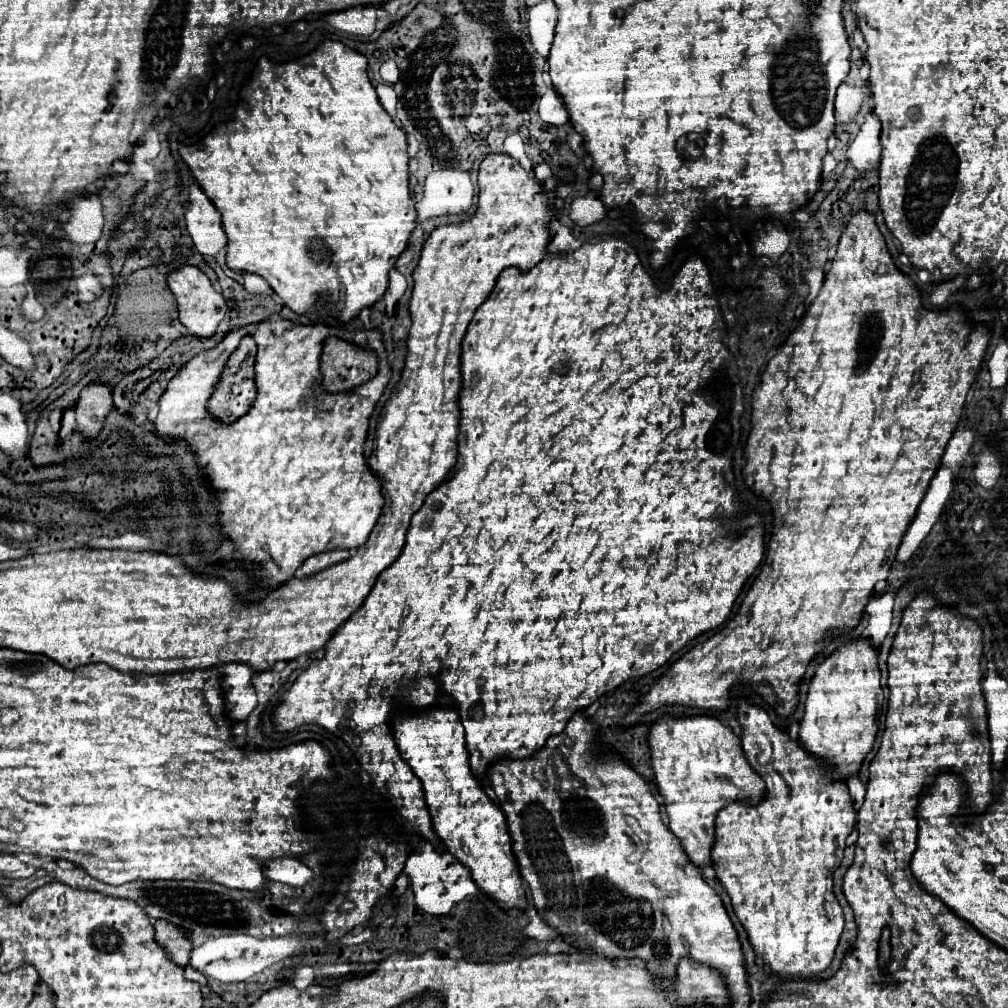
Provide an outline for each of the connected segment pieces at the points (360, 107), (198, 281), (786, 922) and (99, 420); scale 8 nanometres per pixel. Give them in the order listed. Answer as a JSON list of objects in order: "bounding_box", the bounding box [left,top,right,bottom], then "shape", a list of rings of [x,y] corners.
[{"bounding_box":[178,39,416,321],"shape":[[[324,39],[312,53],[298,57],[294,61],[286,63],[274,63],[268,57],[260,57],[260,63],[256,63],[256,69],[252,71],[252,77],[243,85],[241,99],[238,107],[234,109],[232,117],[226,123],[220,123],[212,133],[208,133],[202,143],[194,145],[178,145],[178,151],[184,159],[184,163],[190,167],[192,175],[196,177],[198,185],[204,189],[208,199],[214,203],[214,207],[222,215],[222,227],[228,237],[226,245],[226,265],[234,271],[250,271],[268,281],[268,285],[274,289],[274,293],[296,313],[306,313],[310,305],[316,301],[318,293],[334,293],[332,311],[338,321],[350,321],[360,313],[360,309],[376,303],[386,287],[388,287],[388,271],[396,265],[398,255],[408,243],[408,237],[414,229],[416,209],[410,199],[408,189],[408,153],[406,153],[406,133],[394,125],[394,121],[388,117],[384,107],[380,105],[380,99],[374,91],[374,85],[368,79],[368,61],[362,53],[348,49],[340,41]]]},{"bounding_box":[168,265,226,337],"shape":[[[182,265],[168,275],[168,287],[176,297],[180,321],[186,325],[190,335],[196,337],[212,337],[216,333],[218,323],[224,319],[226,313],[226,299],[212,287],[210,279],[194,265]]]},{"bounding_box":[710,699,858,979],"shape":[[[740,699],[738,721],[742,727],[740,739],[744,755],[750,767],[766,783],[766,793],[758,803],[734,801],[718,811],[714,825],[716,837],[710,851],[712,867],[718,883],[732,899],[734,913],[744,925],[756,957],[760,957],[764,965],[782,979],[808,979],[828,969],[844,929],[842,907],[832,893],[832,873],[840,865],[846,837],[854,829],[858,811],[846,781],[836,777],[836,767],[826,759],[822,761],[812,757],[800,741],[790,739],[786,729],[776,727],[762,707],[748,699]]]},{"bounding_box":[76,383,112,437],"shape":[[[90,383],[82,389],[80,401],[76,407],[78,431],[86,437],[96,437],[104,425],[104,417],[112,409],[112,393],[104,383]]]}]

